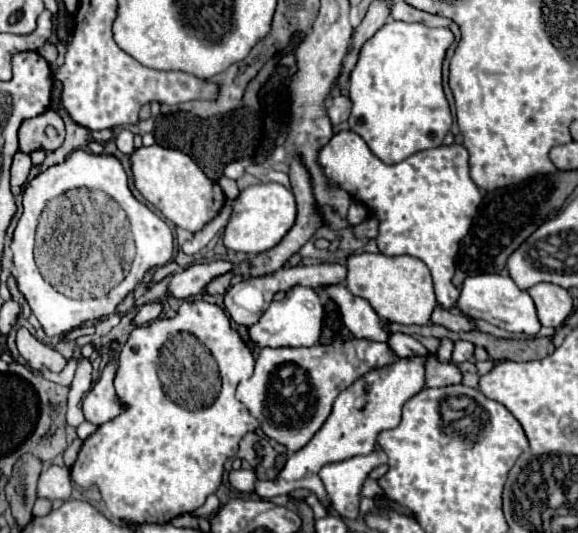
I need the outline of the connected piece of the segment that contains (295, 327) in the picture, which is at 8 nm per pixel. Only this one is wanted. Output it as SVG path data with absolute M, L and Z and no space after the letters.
M292 287L282 301L272 301L258 323L248 327L248 337L256 347L312 347L322 331L322 303L312 287Z

